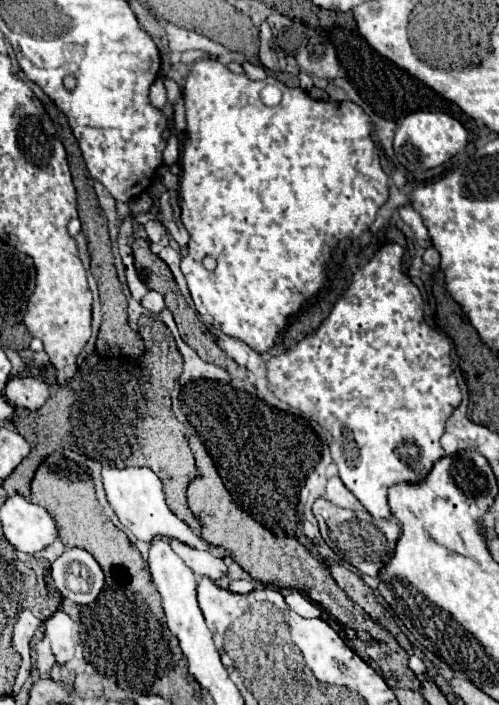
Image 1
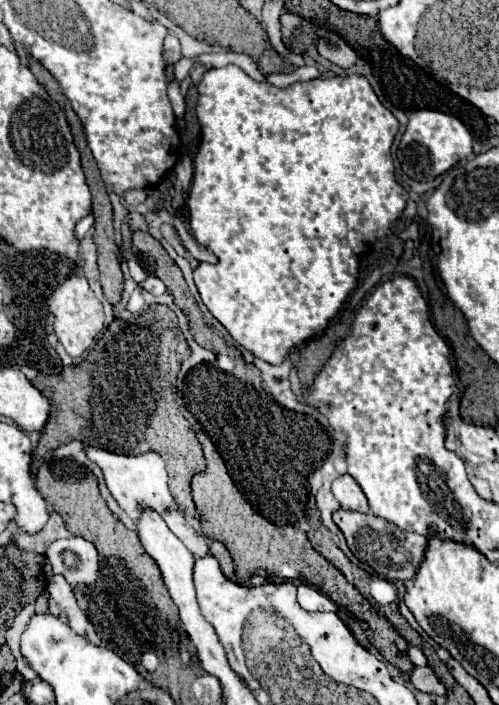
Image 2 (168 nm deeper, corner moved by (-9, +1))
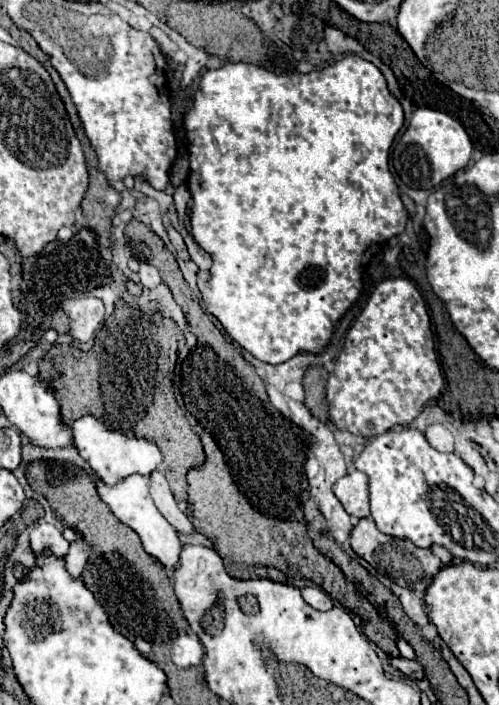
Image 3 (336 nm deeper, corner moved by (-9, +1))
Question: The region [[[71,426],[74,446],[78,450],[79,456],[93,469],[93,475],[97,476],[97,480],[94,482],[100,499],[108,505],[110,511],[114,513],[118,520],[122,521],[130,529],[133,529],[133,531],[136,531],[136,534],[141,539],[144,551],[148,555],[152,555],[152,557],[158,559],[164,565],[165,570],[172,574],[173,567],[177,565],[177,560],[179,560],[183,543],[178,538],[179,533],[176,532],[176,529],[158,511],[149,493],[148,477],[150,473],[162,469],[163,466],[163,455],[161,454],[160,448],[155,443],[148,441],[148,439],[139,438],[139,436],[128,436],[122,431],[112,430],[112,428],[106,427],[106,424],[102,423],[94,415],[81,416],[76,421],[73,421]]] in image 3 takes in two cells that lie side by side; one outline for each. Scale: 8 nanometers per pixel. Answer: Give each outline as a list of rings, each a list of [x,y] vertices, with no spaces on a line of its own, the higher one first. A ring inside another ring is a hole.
[[[94,415],[81,416],[73,421],[71,426],[74,446],[79,456],[93,469],[93,475],[106,484],[114,484],[117,480],[134,473],[149,477],[152,471],[162,469],[163,455],[160,448],[148,439],[128,436],[122,431],[112,430]]]
[[[134,473],[121,478],[121,480],[117,480],[114,484],[106,484],[100,478],[97,478],[94,482],[96,490],[98,490],[98,496],[108,505],[110,511],[124,525],[136,531],[136,534],[141,539],[144,551],[158,559],[164,565],[165,570],[172,574],[173,567],[177,565],[177,560],[179,560],[183,543],[178,538],[179,533],[176,532],[176,529],[164,519],[158,508],[156,508],[156,504],[149,493],[149,478]]]

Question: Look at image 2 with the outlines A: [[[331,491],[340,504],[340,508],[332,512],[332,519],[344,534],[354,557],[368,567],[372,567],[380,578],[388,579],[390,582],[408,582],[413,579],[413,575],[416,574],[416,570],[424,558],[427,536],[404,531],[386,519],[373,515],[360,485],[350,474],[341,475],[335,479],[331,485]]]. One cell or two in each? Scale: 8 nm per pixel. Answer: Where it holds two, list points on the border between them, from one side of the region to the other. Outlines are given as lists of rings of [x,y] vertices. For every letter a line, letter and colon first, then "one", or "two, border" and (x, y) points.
A: two, border (340, 508), (358, 510), (360, 512), (369, 511)

